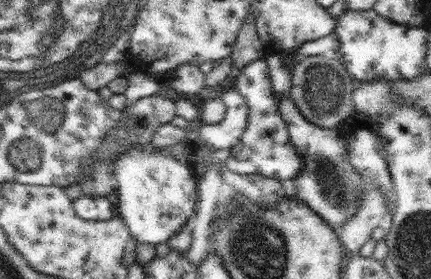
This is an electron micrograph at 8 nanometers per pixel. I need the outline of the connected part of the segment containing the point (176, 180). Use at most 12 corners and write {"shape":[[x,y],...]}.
{"shape":[[131,146],[113,163],[116,215],[168,243],[196,213],[188,160]]}

